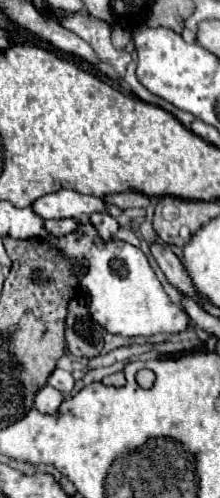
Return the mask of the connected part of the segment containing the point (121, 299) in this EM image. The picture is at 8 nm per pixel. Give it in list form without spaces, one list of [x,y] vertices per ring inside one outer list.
[[[90,223],[80,225],[74,233],[64,237],[48,235],[48,241],[66,257],[82,265],[84,275],[80,277],[80,285],[90,297],[88,311],[108,333],[120,337],[150,337],[162,331],[180,333],[188,329],[188,315],[164,293],[146,255],[138,247],[124,241],[104,243]]]

